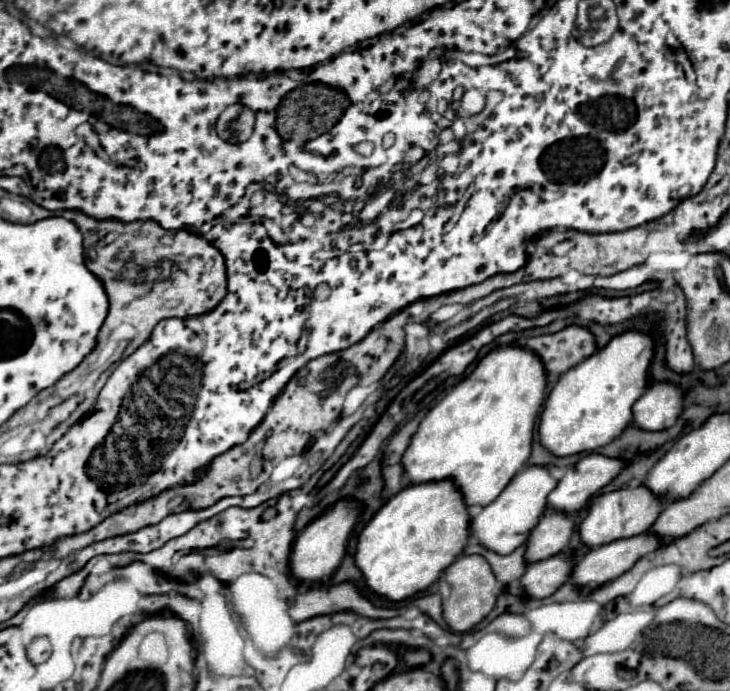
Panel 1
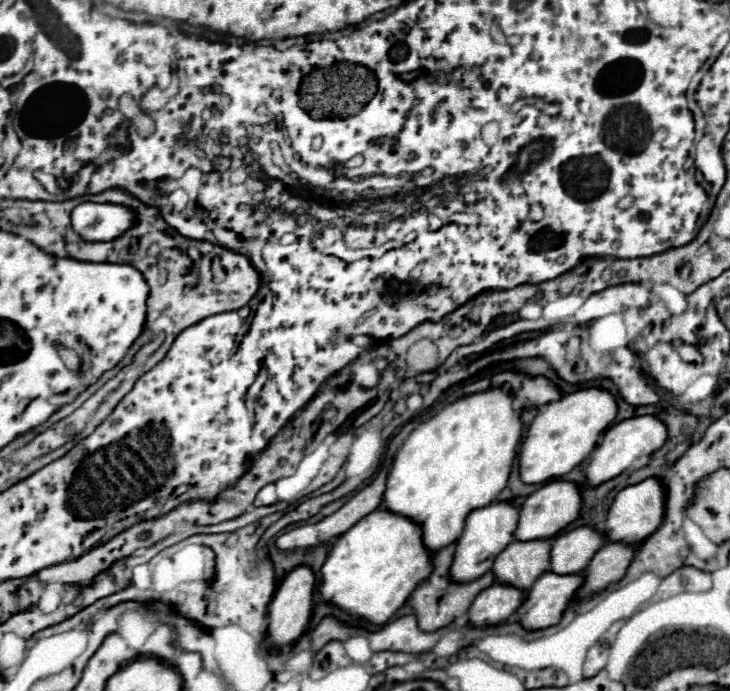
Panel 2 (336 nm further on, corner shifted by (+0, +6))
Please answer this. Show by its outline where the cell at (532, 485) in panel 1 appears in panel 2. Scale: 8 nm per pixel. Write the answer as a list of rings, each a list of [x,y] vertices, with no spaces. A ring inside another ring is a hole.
[[[512,500],[492,502],[484,508],[476,508],[474,512],[470,512],[470,516],[466,518],[464,532],[456,544],[456,554],[454,554],[454,562],[450,568],[450,576],[462,582],[462,580],[474,580],[486,574],[490,570],[490,564],[494,564],[494,556],[498,556],[498,552],[502,552],[502,548],[506,548],[506,544],[514,540],[514,528],[518,526],[518,512],[520,508]]]

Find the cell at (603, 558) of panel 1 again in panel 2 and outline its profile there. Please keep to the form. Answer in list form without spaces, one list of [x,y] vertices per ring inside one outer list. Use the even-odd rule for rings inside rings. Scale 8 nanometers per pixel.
[[[544,572],[534,584],[532,588],[526,592],[526,602],[520,608],[520,622],[526,630],[538,630],[538,628],[548,628],[554,626],[562,620],[564,610],[568,608],[568,604],[576,598],[578,590],[584,584],[584,576],[582,574],[562,574],[558,576],[556,572]]]

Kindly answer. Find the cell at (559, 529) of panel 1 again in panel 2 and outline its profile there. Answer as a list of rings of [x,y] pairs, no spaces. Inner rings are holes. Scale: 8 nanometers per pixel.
[[[514,540],[496,556],[492,572],[498,582],[528,590],[536,582],[536,578],[544,574],[548,568],[550,568],[550,540],[528,540],[528,542]]]

